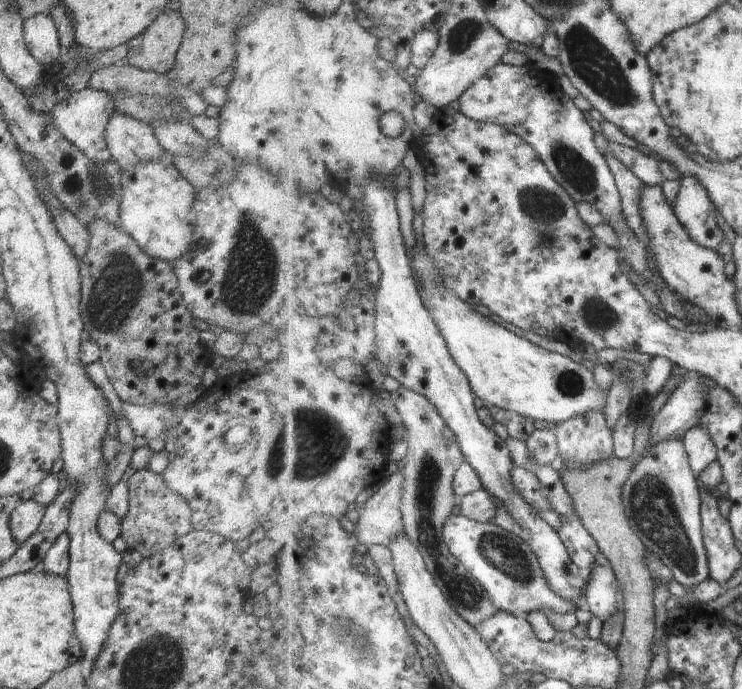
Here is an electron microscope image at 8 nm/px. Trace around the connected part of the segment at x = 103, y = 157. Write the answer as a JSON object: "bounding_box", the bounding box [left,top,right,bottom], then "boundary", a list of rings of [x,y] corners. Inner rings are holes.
{"bounding_box":[48,86,116,163],"boundary":[[[90,86],[72,93],[67,99],[61,100],[54,108],[48,112],[51,118],[52,126],[76,148],[79,148],[90,160],[102,161],[103,163],[111,161],[111,154],[105,139],[105,130],[110,117],[116,114],[116,106],[113,98],[106,91],[92,89]]]}

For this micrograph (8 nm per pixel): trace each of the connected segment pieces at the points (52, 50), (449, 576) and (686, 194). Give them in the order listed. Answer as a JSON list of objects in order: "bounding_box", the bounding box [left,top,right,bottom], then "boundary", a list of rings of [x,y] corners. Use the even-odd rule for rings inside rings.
[{"bounding_box":[23,14,62,64],"boundary":[[[37,14],[23,20],[23,33],[29,53],[41,64],[54,63],[62,54],[53,18]]]},{"bounding_box":[392,386,503,625],"boundary":[[[402,386],[394,391],[392,398],[408,432],[409,453],[401,465],[405,472],[403,519],[406,534],[425,555],[428,566],[454,608],[470,624],[481,625],[503,609],[467,566],[452,554],[449,543],[445,541],[445,524],[453,516],[452,512],[459,500],[455,478],[466,462],[461,442],[438,407],[426,395]]]},{"bounding_box":[673,177,726,251],"boundary":[[[682,177],[679,197],[673,204],[677,217],[702,246],[717,251],[726,240],[718,222],[719,208],[706,185],[696,177]]]}]

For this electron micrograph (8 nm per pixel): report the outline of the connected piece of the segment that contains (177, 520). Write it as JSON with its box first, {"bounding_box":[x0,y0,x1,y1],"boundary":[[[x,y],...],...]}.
{"bounding_box":[121,469,193,557],"boundary":[[[146,469],[129,471],[125,481],[129,490],[129,513],[121,522],[121,537],[129,550],[137,550],[143,557],[149,557],[193,529],[190,505],[165,483],[163,475]]]}

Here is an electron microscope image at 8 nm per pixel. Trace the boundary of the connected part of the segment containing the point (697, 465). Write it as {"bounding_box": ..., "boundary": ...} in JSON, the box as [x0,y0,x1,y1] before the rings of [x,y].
{"bounding_box":[683,425,719,477],"boundary":[[[696,425],[691,428],[683,438],[689,450],[691,465],[697,477],[716,460],[719,460],[719,448],[706,425]]]}

